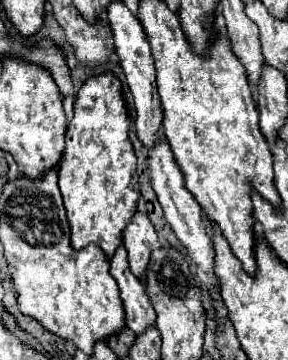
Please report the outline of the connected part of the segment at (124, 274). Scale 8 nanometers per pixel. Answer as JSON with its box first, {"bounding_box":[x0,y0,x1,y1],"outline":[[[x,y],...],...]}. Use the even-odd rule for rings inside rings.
{"bounding_box":[110,246,156,334],"outline":[[[120,246],[114,258],[110,260],[110,274],[114,276],[120,288],[120,298],[126,310],[126,326],[134,334],[144,334],[150,326],[156,324],[156,312],[148,300],[144,284],[132,276],[126,258],[126,250],[124,246]]]}

